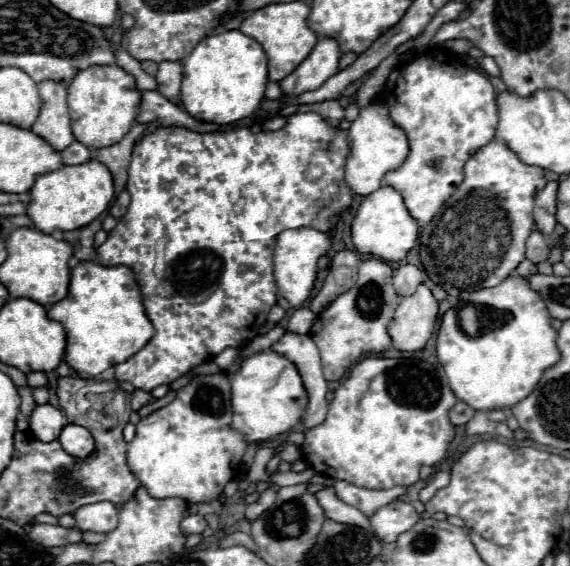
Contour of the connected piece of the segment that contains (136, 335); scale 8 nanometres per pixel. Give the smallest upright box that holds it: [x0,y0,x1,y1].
[48,258,154,382]

